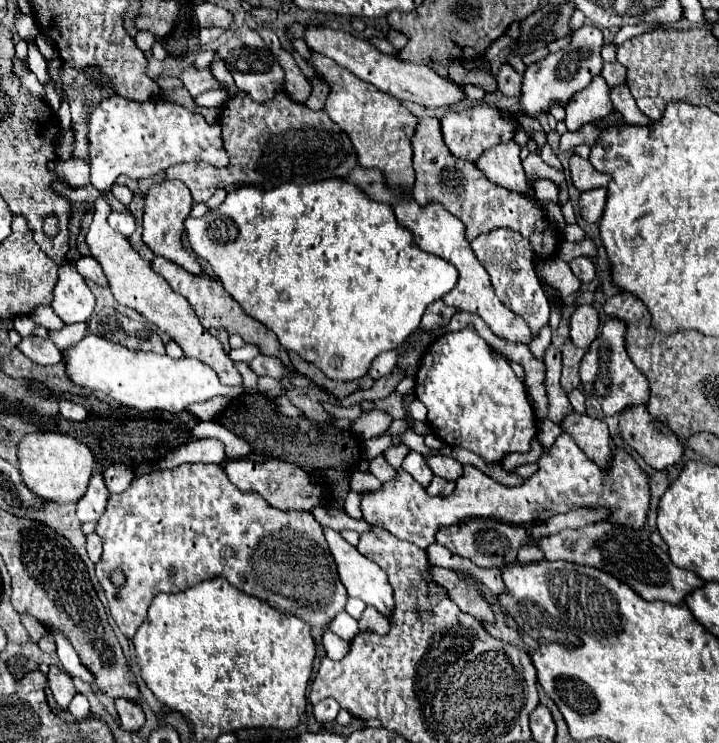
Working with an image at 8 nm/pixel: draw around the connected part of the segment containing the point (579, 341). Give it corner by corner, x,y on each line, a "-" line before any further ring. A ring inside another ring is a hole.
578,305
570,317
570,339
576,347
588,349
588,345
598,337
600,317
592,305

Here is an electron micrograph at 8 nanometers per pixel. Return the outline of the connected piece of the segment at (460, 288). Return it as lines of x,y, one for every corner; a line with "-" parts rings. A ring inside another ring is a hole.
412,195
398,197
398,203
394,205
394,213
396,213
396,219
414,233
414,241
418,243
418,247
422,251
438,255
438,257
450,261
458,269
460,279
458,279
456,287
442,297
442,301
446,305
452,305
452,307
456,307
460,311
470,311
470,313
480,315
490,325
494,335
498,335
498,337
502,337
506,341
524,343
524,345
528,345
532,341
532,335
530,335
530,329
526,327
526,323
520,317
516,317
510,309
506,309
500,303
500,299
494,295
494,287
490,283
490,277
486,275
484,267
476,259
476,255
474,255
474,251
470,247
470,241
466,239
466,227
462,227
458,217
450,215
450,211
446,211
438,203
418,205

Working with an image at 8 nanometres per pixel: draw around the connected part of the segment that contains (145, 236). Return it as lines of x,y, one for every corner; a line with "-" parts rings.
166,179
162,183
154,183
148,193
146,193
146,207
144,207
144,233
142,233
142,241
154,251
154,255
162,255
170,261
174,261
176,265
180,265
182,269
186,269
188,273
198,275
198,271
202,273
202,267
198,267
198,259
194,253
188,253
188,249
182,243
182,233
184,233
184,219
190,215
192,211
192,195
188,191
188,187
184,183
178,183
174,179

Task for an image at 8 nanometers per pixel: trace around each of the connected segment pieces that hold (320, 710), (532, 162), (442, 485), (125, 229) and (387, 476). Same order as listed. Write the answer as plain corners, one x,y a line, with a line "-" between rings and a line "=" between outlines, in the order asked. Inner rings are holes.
324,699
320,703
314,705
314,717
320,721
320,723
328,723
328,721
334,721
336,715
338,715
340,707
334,699
=
540,149
530,153
526,157
526,161
522,161
524,165
524,171
526,171
526,183
530,189
534,189
534,183
538,179
552,179
560,185
562,193
560,193
560,205
564,205
568,201
568,187
566,187
566,181
564,181
564,175
552,167
548,167
546,163
542,163
542,157
540,157
=
434,477
426,491
428,491
430,495
450,495
450,493
454,491
454,487
456,487
454,481
446,481
446,479
438,479
438,477
=
110,213
108,223
110,223
110,227
112,227
114,231
122,233
124,237
130,237
130,235
134,233
134,229
136,229
134,217
132,217
132,215
126,215
126,213
=
378,455
378,457
370,459
370,461
368,461
368,469
370,469
370,473
372,473
374,477
378,477
382,483
394,479
394,475
396,475
394,467
388,465
388,461
384,459
384,455

